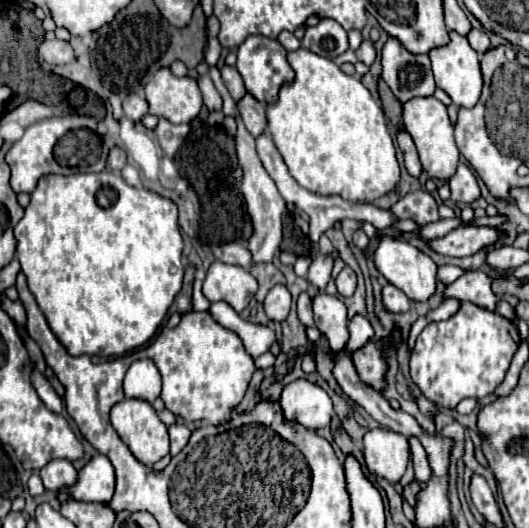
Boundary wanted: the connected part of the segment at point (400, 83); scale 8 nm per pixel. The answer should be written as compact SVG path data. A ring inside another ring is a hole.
M392 36L382 48L382 78L400 102L406 102L414 96L430 96L436 90L434 76L430 70L430 58L426 54L410 54L402 46L402 42L398 42L398 38L392 38Z

